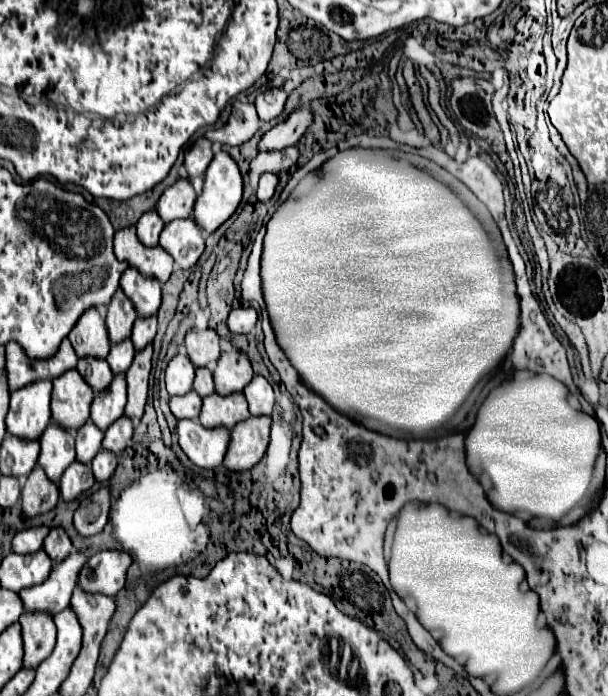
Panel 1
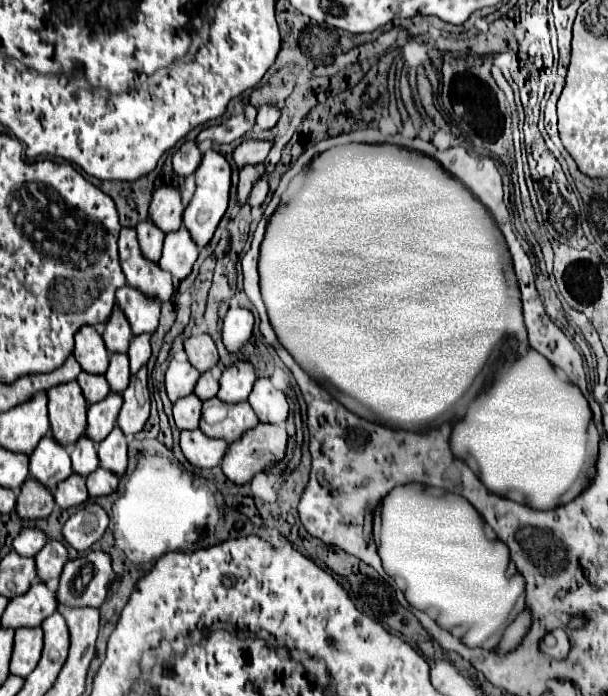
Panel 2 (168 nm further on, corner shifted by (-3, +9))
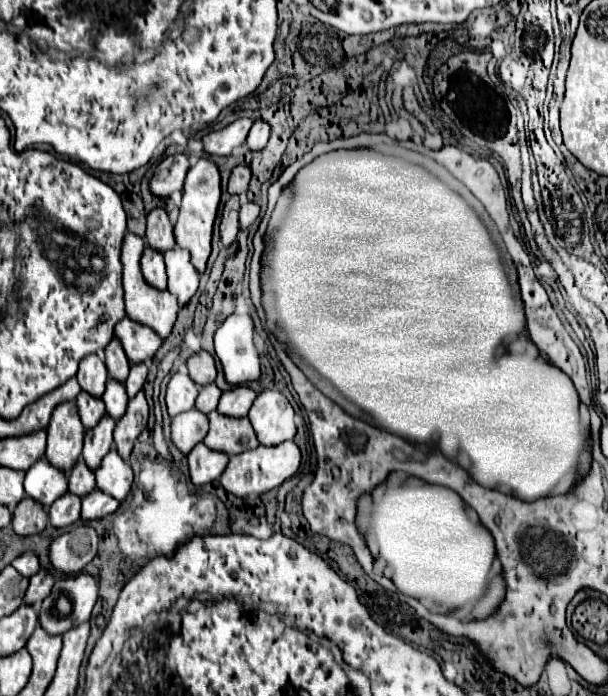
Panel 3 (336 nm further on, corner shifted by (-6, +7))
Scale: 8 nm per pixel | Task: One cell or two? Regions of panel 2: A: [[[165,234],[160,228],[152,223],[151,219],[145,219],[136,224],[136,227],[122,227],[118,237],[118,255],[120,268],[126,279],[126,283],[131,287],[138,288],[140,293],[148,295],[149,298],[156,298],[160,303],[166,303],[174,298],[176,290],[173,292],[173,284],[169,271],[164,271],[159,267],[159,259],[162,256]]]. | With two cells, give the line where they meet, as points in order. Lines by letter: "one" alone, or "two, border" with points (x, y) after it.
A: two, border (136, 227), (135, 233), (141, 253), (157, 262)

